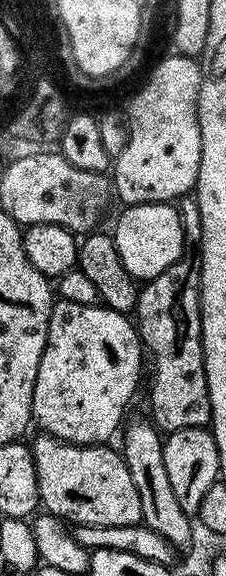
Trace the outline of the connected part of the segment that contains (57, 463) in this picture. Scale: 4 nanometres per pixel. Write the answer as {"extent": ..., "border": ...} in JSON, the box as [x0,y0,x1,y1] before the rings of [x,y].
{"extent":[31,433,143,527],"border":[[[44,433],[38,436],[31,443],[31,450],[39,479],[40,506],[48,514],[77,527],[135,525],[141,522],[143,508],[139,506],[139,492],[135,490],[131,469],[127,469],[120,450],[113,448],[112,451],[109,445],[100,443],[65,443]]]}

